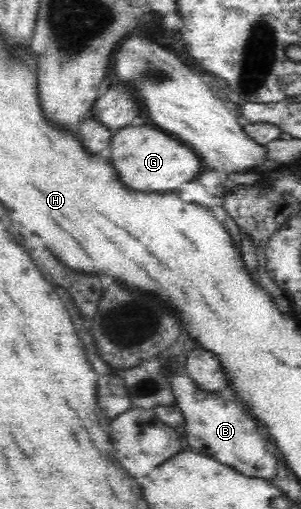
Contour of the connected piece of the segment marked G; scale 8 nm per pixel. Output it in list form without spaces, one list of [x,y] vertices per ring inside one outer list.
[[[123,127],[114,135],[112,145],[112,163],[120,171],[122,181],[138,191],[172,191],[179,189],[182,183],[194,180],[200,173],[201,158],[188,145],[170,139],[166,133],[154,127]]]

